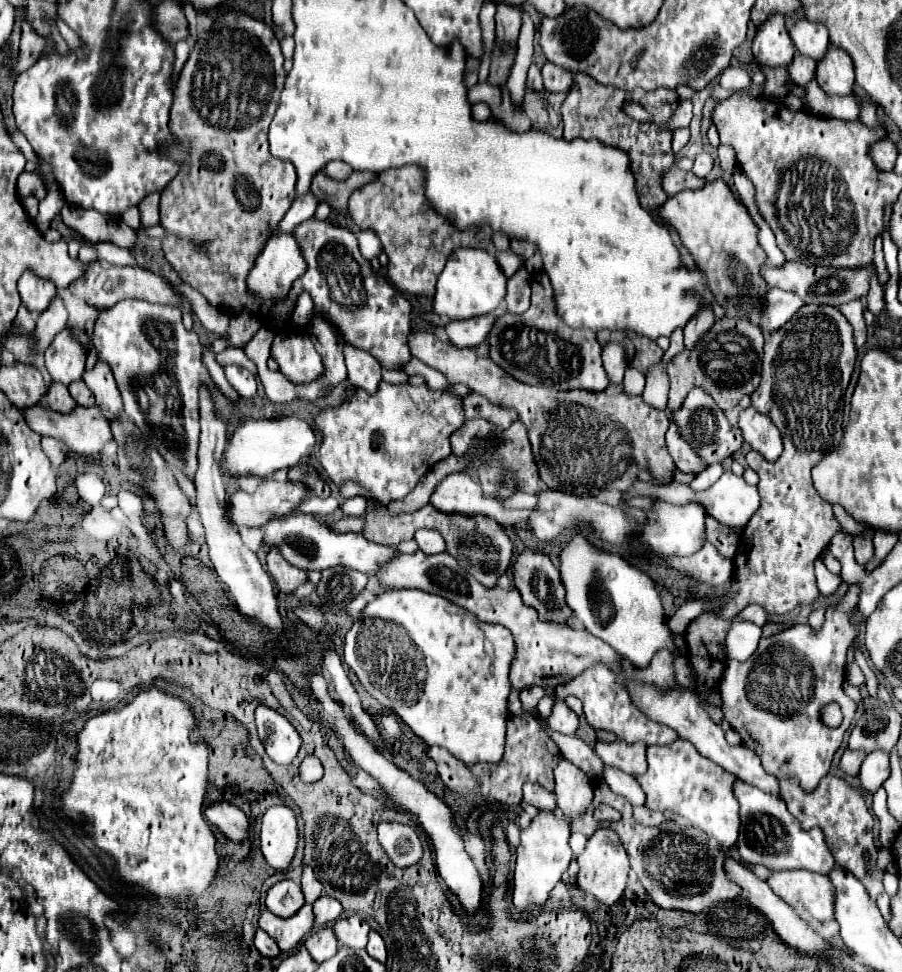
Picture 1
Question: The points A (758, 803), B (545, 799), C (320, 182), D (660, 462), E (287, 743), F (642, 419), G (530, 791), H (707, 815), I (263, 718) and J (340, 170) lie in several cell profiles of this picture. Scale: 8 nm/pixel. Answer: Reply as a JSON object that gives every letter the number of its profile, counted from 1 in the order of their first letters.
{"A":1,"B":2,"C":3,"D":4,"E":5,"F":4,"G":2,"H":6,"I":5,"J":7}

